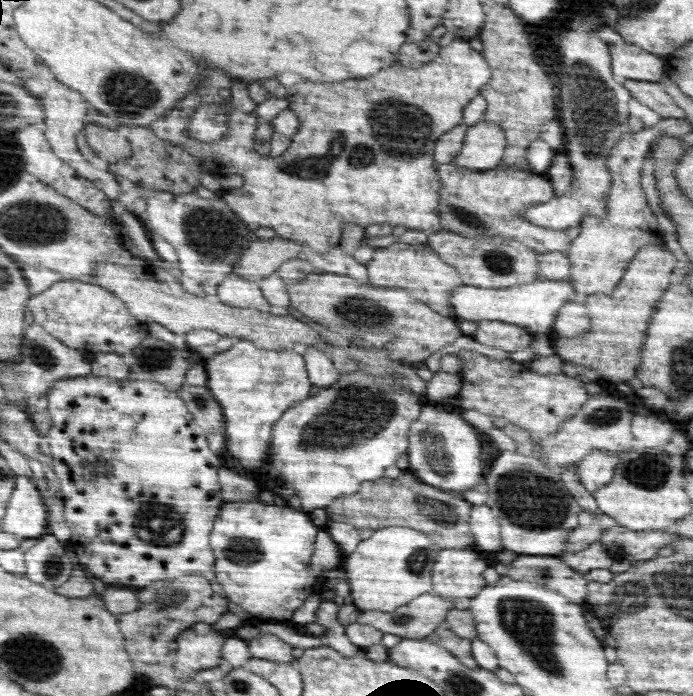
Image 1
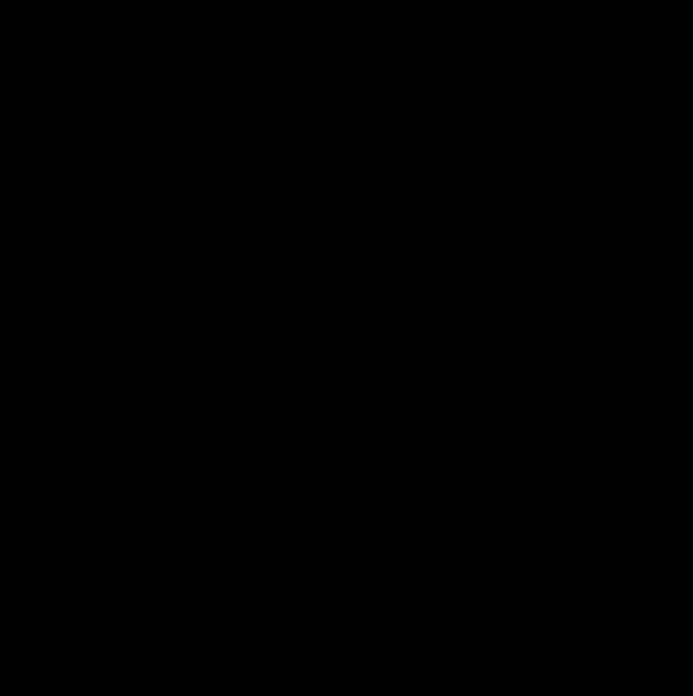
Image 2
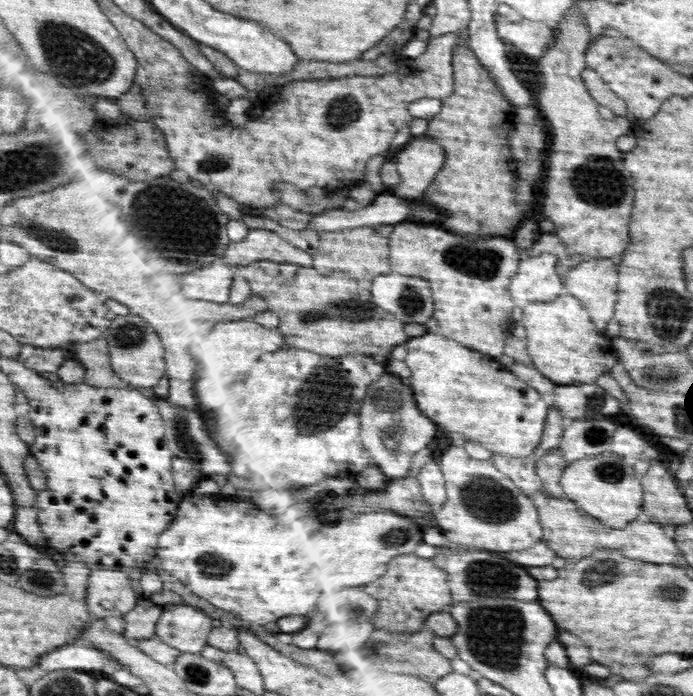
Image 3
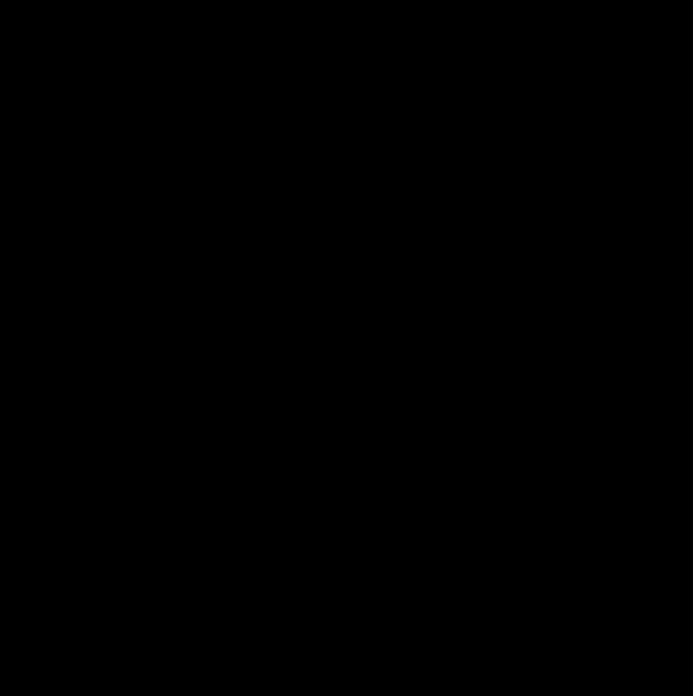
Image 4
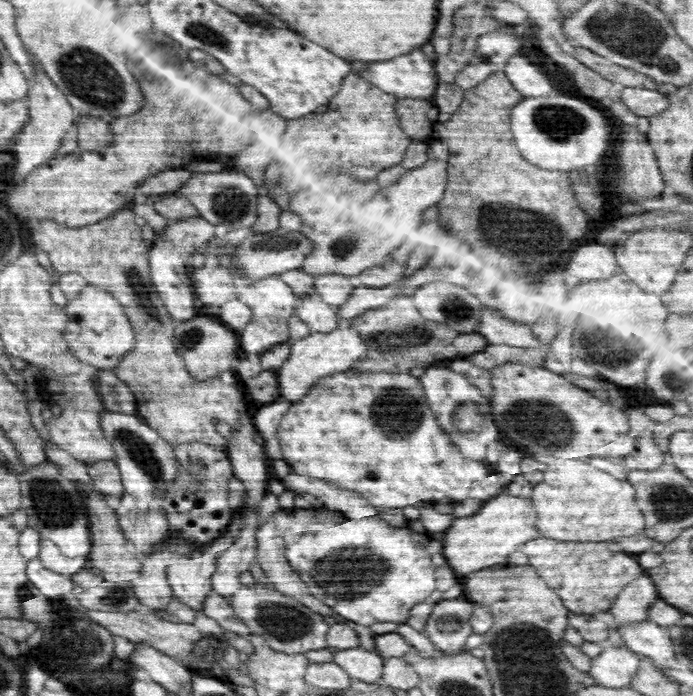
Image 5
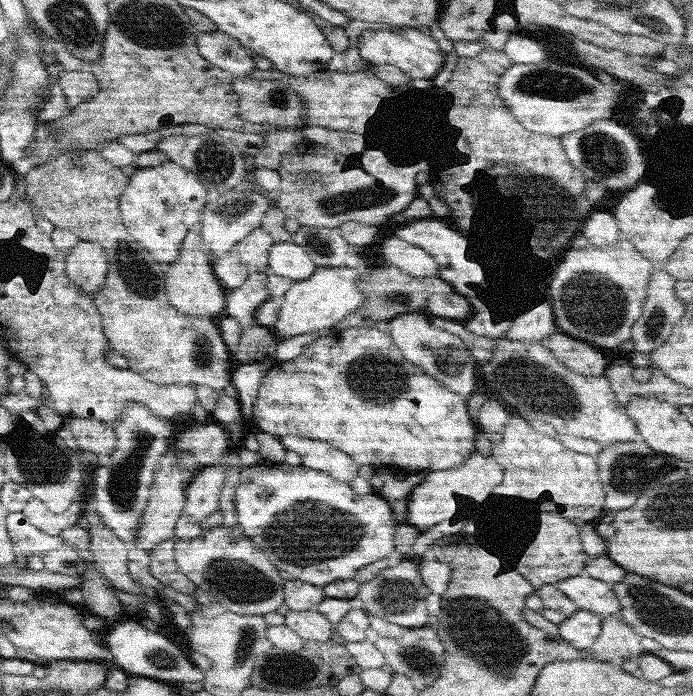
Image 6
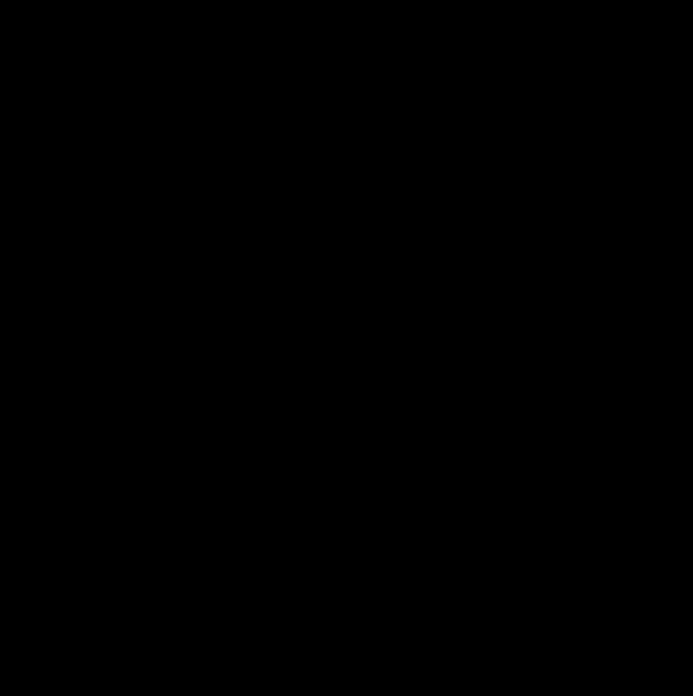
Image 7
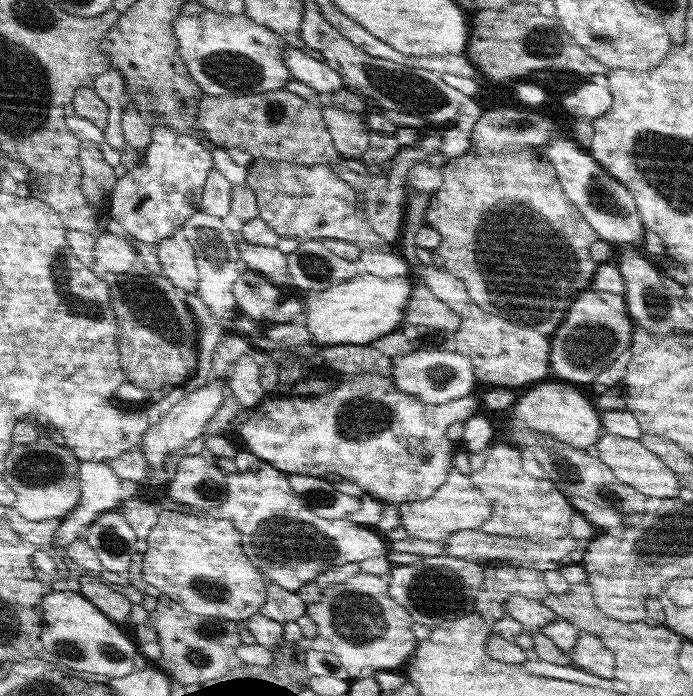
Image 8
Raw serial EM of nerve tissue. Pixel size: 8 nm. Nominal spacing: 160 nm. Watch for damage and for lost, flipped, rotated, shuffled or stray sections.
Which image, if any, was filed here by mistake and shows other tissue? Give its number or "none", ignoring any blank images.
none

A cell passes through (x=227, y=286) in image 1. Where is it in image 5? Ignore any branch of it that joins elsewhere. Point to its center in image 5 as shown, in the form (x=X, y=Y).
(x=274, y=301)

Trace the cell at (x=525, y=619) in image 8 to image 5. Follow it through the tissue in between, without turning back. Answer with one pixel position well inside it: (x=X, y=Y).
(x=648, y=639)

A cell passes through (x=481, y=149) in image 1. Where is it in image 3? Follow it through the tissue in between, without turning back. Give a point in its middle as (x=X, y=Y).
(x=420, y=159)

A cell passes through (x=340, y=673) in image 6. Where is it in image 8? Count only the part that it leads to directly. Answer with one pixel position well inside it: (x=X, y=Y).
(x=287, y=676)

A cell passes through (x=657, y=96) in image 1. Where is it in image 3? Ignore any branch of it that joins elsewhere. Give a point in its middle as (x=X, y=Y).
(x=599, y=91)

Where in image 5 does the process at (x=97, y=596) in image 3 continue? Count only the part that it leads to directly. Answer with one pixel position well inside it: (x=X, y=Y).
(x=241, y=554)

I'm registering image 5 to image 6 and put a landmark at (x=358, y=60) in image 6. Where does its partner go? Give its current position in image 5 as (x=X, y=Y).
(x=360, y=94)

